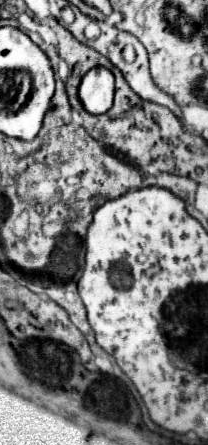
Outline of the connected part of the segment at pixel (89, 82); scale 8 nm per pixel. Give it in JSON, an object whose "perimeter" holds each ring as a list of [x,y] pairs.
{"perimeter":[[[106,67],[90,69],[80,83],[80,101],[92,115],[102,115],[114,101],[114,75]]]}

